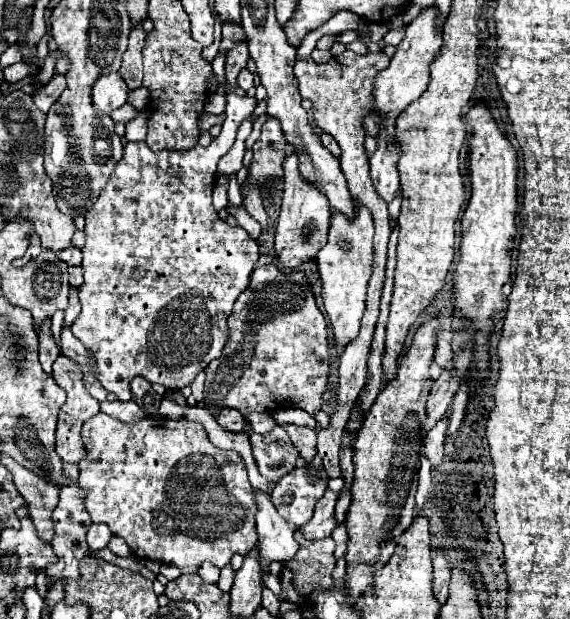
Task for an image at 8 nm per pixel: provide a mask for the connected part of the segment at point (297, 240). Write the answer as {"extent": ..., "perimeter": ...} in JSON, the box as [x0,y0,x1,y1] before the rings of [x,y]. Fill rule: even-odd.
{"extent":[274,154,330,268],"perimeter":[[[290,154],[284,160],[284,194],[282,194],[282,208],[280,218],[276,224],[276,238],[274,248],[278,258],[284,262],[286,268],[296,268],[304,260],[314,258],[322,246],[326,246],[330,226],[330,206],[328,198],[310,182],[302,182],[298,170],[298,154]]]}

